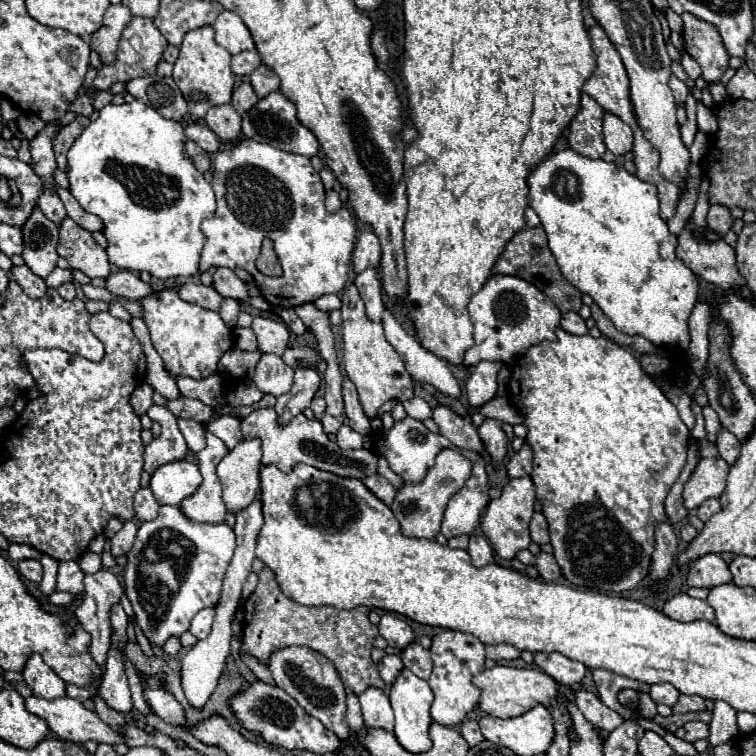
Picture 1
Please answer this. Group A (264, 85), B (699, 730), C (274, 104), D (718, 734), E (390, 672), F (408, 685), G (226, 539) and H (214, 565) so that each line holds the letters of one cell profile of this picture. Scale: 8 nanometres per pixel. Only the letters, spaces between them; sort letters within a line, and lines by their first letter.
A
B
C
D
E
F
G H

